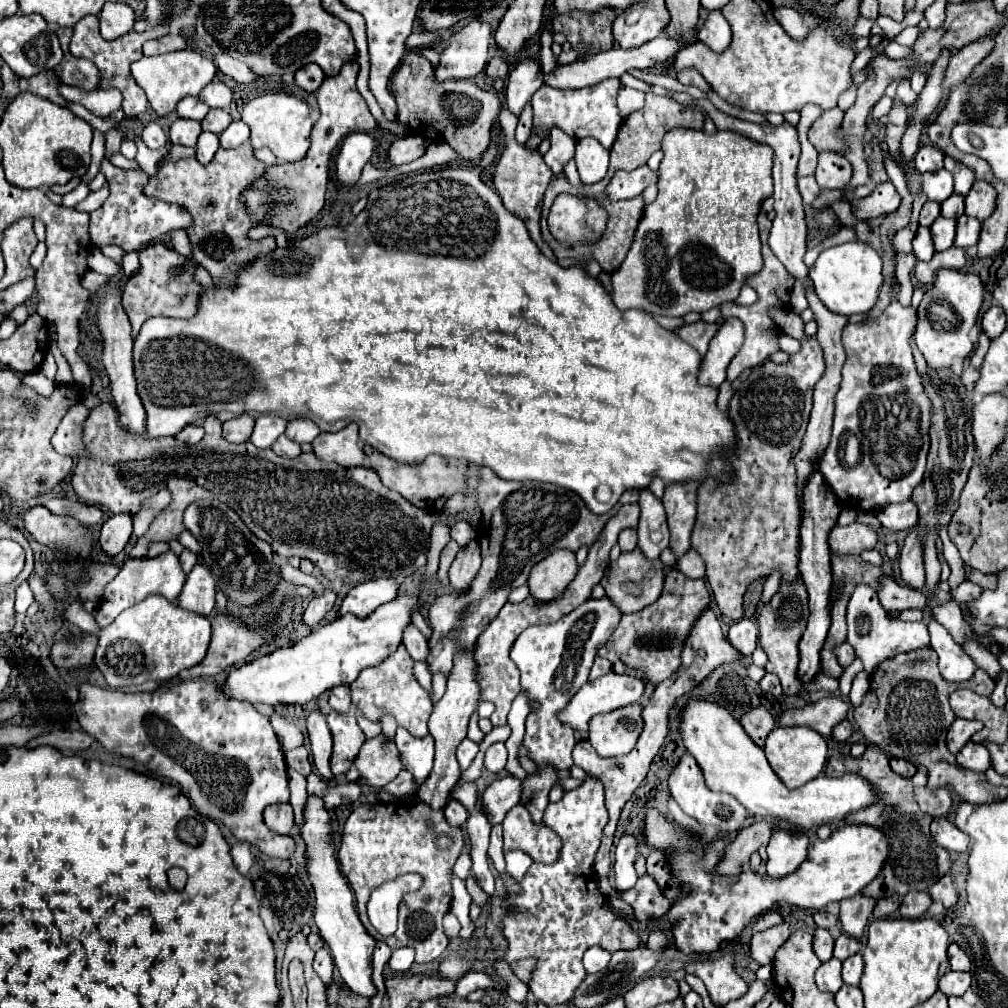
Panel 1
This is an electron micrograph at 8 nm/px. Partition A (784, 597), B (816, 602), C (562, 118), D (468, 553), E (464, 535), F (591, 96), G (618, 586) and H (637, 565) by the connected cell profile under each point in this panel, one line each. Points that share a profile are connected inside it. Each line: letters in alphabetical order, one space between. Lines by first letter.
A
B
C F
D
E
G H

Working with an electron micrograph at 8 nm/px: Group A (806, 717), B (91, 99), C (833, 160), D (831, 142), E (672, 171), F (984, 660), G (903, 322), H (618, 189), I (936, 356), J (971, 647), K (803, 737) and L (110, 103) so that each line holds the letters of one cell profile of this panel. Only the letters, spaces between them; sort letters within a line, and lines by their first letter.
A
B L
C
D
E
F J
G
H
I
K

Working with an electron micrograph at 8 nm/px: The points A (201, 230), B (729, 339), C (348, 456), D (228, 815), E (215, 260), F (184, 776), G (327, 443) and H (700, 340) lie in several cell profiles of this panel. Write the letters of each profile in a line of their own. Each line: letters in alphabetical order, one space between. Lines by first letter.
A E
B
C G
D F
H

